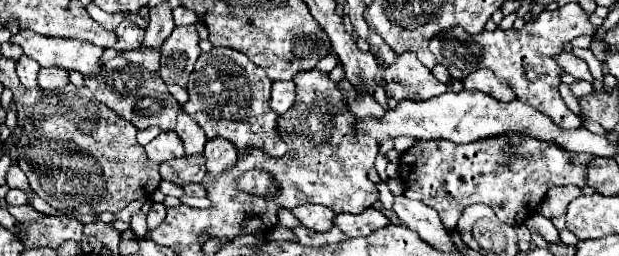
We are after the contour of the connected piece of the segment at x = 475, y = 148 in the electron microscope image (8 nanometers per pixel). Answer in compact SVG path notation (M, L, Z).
M447 139L439 141L419 141L409 151L405 151L399 159L399 173L401 181L407 185L405 197L419 199L421 203L433 207L441 223L447 229L455 229L455 223L465 207L473 203L487 203L499 221L507 225L521 225L527 217L531 217L541 201L545 199L547 191L555 185L577 185L585 187L587 183L587 159L593 155L575 155L563 151L561 147L551 147L551 143L535 143L535 139L481 139L479 143L457 145Z

